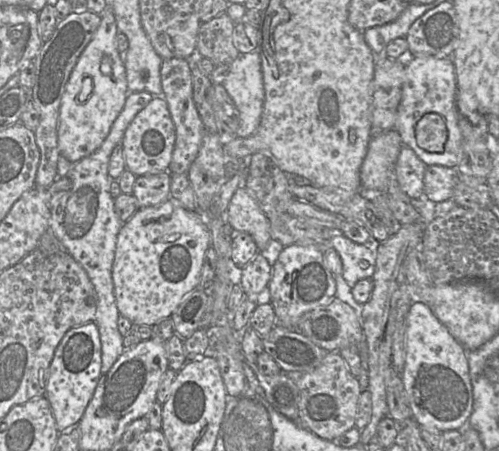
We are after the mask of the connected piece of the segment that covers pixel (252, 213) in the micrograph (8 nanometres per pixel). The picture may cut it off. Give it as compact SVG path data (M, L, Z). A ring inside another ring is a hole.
M240 186L233 194L225 221L235 232L246 232L255 241L258 251L265 250L270 242L270 222L252 192Z

